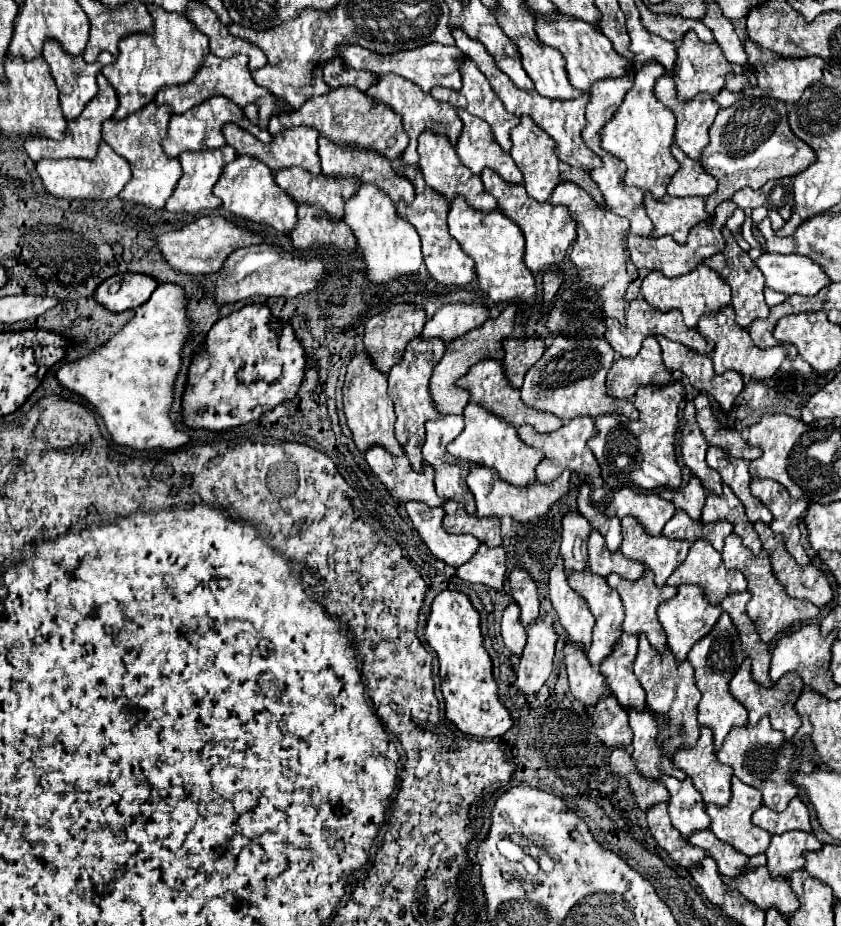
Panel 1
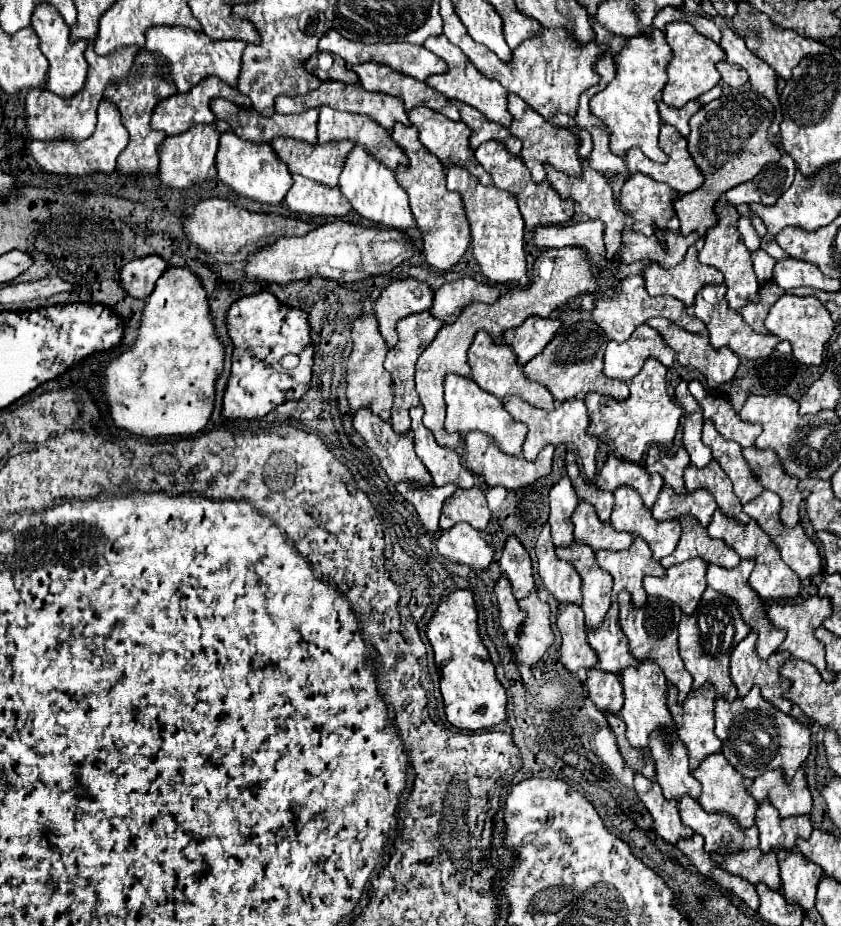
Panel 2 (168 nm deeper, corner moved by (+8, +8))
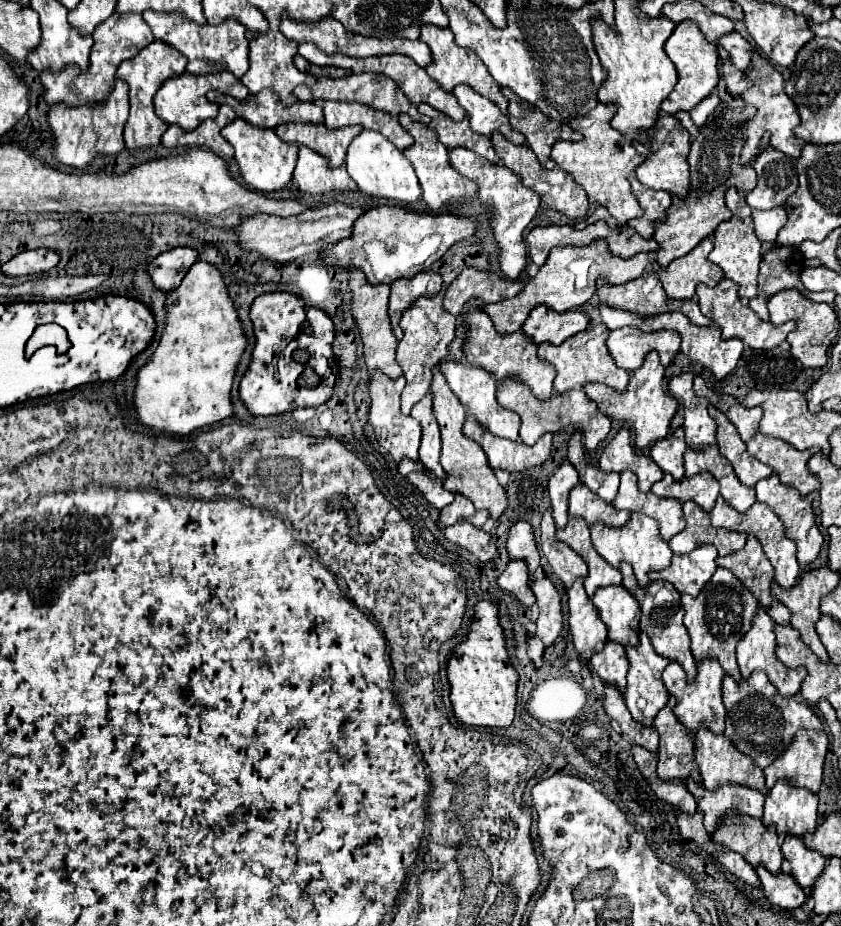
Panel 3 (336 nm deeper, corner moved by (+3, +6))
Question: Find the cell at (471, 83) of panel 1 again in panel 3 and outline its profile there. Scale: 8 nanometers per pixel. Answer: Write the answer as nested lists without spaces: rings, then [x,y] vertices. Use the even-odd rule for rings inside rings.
[[[422,26],[420,40],[430,46],[432,58],[434,58],[434,62],[426,68],[426,72],[428,72],[428,76],[430,76],[432,80],[436,80],[446,92],[452,92],[458,84],[468,84],[468,86],[472,86],[476,92],[480,92],[482,96],[486,96],[488,100],[492,100],[492,102],[502,110],[502,114],[508,114],[508,100],[506,100],[506,96],[502,94],[500,86],[490,78],[490,72],[486,70],[484,62],[478,62],[478,56],[476,56],[472,50],[460,48],[460,46],[454,42],[454,36],[452,36],[452,32],[450,32],[448,28]]]

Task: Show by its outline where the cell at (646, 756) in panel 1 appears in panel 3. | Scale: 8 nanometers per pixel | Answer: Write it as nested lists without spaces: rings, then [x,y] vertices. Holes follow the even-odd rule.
[[[640,634],[638,650],[626,650],[626,654],[628,654],[628,662],[630,662],[630,668],[628,668],[628,688],[626,688],[626,694],[624,694],[626,706],[628,706],[632,718],[638,724],[650,728],[654,716],[658,714],[658,710],[664,708],[666,702],[668,702],[668,694],[666,694],[666,688],[662,684],[662,672],[670,664],[670,660],[662,658],[660,654],[656,654],[654,648],[650,646],[650,640],[644,634]]]

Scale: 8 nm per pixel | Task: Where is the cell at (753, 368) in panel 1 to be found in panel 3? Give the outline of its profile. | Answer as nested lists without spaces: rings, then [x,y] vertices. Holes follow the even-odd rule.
[[[724,278],[718,286],[710,288],[706,284],[698,286],[696,290],[696,296],[698,296],[698,304],[700,304],[700,310],[704,316],[708,316],[714,324],[720,326],[722,330],[722,338],[724,340],[730,340],[730,338],[738,338],[742,340],[746,346],[750,346],[752,350],[758,350],[758,352],[766,352],[766,350],[772,350],[776,348],[780,342],[786,340],[786,334],[790,330],[794,330],[794,322],[786,322],[782,326],[774,326],[772,322],[762,322],[750,308],[748,304],[740,302],[738,298],[738,284]]]

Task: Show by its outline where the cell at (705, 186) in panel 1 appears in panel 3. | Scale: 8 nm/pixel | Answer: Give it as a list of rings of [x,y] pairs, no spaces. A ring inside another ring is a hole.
[[[662,114],[654,130],[650,132],[650,138],[652,138],[654,152],[650,152],[646,160],[636,168],[636,178],[652,190],[666,190],[670,194],[686,198],[690,192],[690,170],[688,170],[688,160],[686,160],[688,150],[690,150],[688,130],[674,116]]]

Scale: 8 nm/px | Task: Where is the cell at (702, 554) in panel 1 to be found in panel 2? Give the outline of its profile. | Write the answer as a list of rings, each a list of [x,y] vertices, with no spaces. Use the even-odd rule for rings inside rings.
[[[689,514],[681,516],[681,526],[683,526],[683,534],[681,540],[677,544],[677,548],[673,550],[673,554],[665,556],[665,560],[661,560],[663,568],[669,568],[677,562],[685,562],[687,558],[705,558],[707,564],[719,564],[723,568],[733,568],[737,566],[737,562],[741,560],[737,556],[737,552],[733,548],[729,548],[723,540],[713,540],[707,530]]]

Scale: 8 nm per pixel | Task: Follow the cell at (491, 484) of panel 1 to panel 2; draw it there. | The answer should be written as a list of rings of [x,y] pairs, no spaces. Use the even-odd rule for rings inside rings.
[[[467,432],[465,434],[465,454],[463,454],[463,466],[471,470],[475,476],[483,476],[487,486],[497,486],[503,484],[507,490],[517,490],[521,486],[533,484],[539,476],[547,476],[551,472],[551,458],[553,458],[553,446],[545,446],[539,456],[529,462],[523,456],[509,456],[493,444],[491,436],[485,436],[483,432]]]

